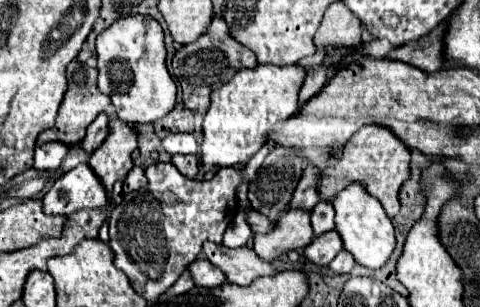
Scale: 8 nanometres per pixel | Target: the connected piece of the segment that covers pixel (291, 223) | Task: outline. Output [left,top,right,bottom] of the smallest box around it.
[254,208,314,262]

